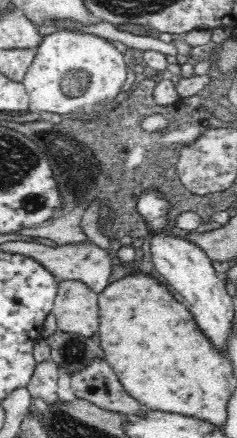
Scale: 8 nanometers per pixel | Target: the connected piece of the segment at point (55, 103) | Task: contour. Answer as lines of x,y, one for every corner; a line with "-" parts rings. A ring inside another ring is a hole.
57,30
53,33
48,34
48,36
43,36
41,44
37,47
37,54
33,59
30,68
24,74
22,84
25,86
26,92
28,93
30,99
30,112
54,112
54,114
82,114
86,118
85,113
95,112
96,110
101,110
103,105
108,104
110,100
114,100
116,96
120,96
122,84
126,80
126,74
128,66
125,60
125,56
122,56
120,52
116,49
116,46
110,40
105,39
102,36
96,36
90,32
80,32
79,30

